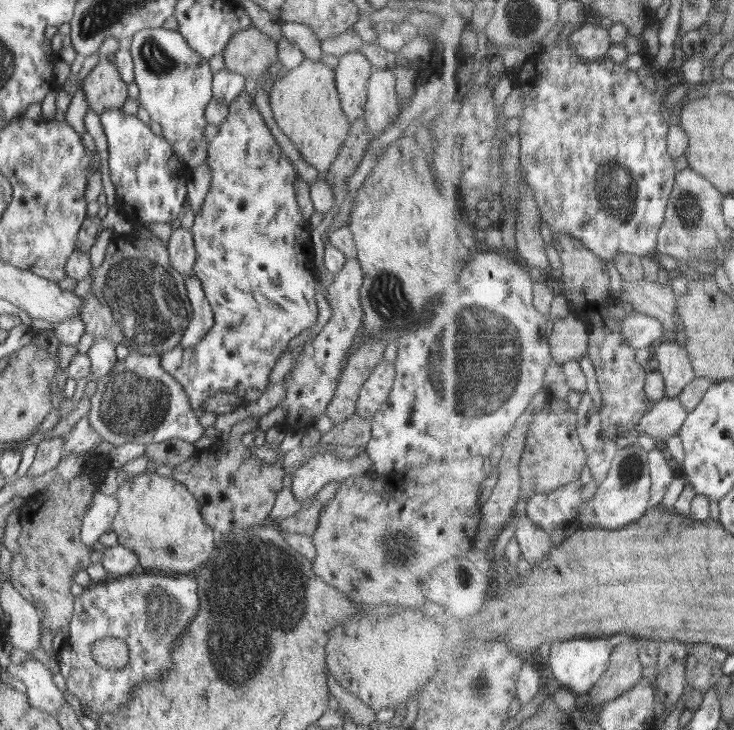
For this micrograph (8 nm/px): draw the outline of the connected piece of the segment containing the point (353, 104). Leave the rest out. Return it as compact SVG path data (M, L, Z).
M362 51L339 56L335 69L335 87L341 109L350 122L368 114L365 110L367 82L375 68L369 54Z

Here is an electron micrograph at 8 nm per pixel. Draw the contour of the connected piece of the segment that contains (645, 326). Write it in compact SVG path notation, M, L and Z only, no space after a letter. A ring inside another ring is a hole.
M635 309L623 320L623 333L629 345L639 349L660 345L667 330L659 318Z

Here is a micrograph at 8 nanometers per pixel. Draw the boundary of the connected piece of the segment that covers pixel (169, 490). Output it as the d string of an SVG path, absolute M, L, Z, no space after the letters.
M146 471L126 479L116 490L115 496L120 506L112 519L110 529L116 533L118 544L138 555L138 562L146 572L184 575L209 560L216 550L219 536L202 518L198 500L172 476L165 477Z

